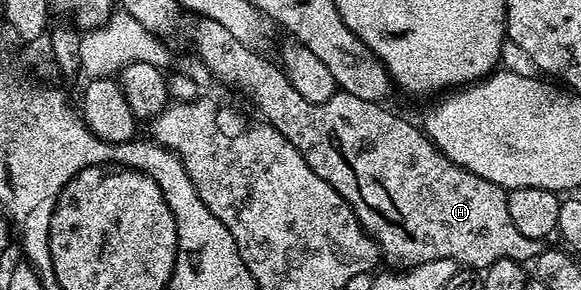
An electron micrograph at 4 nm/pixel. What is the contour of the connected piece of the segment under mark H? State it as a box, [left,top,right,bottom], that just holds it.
[192,17,542,271]

